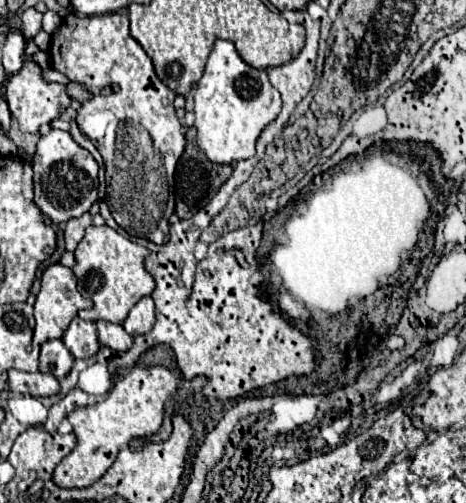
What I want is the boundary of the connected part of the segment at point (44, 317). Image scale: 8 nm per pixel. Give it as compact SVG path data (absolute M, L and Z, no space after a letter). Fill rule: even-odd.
M53 263L43 271L41 277L41 289L37 293L37 301L35 301L35 335L33 335L33 343L41 345L45 341L51 339L61 339L63 331L67 329L69 321L77 315L77 311L81 309L91 309L91 301L83 299L81 293L77 291L75 285L75 275L69 267L61 265L61 263Z

